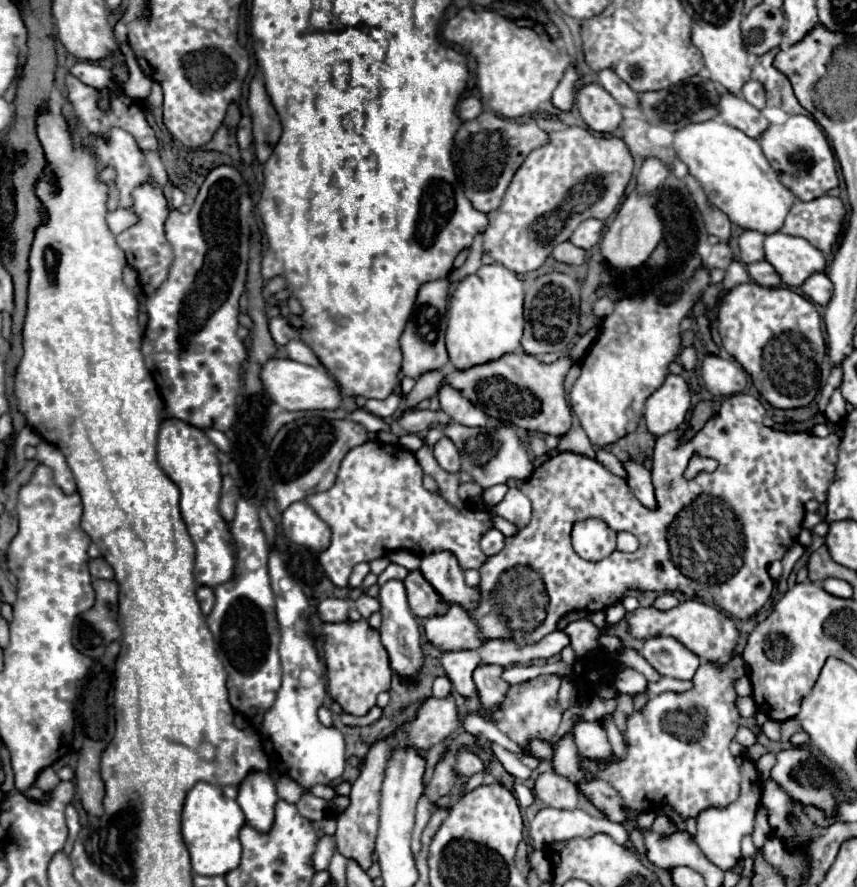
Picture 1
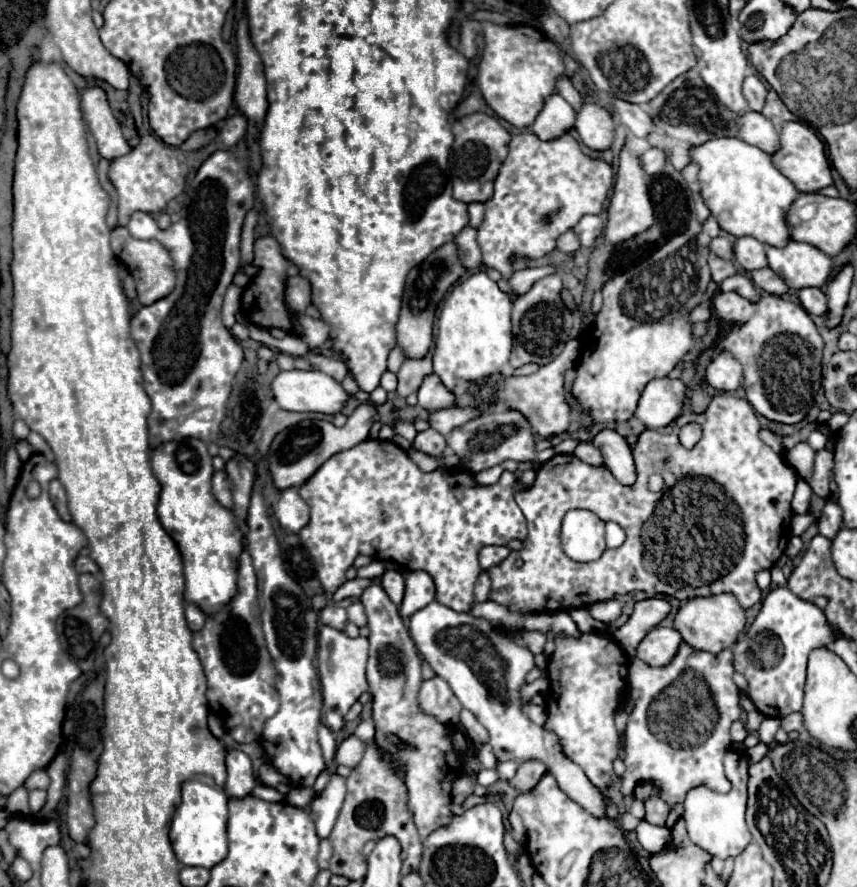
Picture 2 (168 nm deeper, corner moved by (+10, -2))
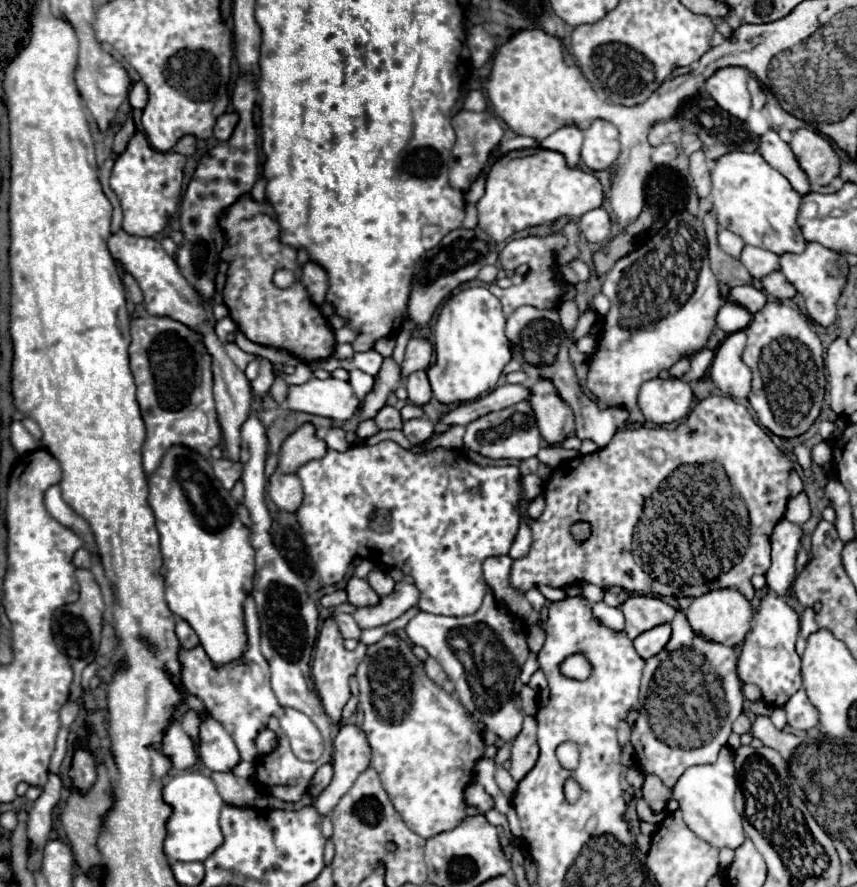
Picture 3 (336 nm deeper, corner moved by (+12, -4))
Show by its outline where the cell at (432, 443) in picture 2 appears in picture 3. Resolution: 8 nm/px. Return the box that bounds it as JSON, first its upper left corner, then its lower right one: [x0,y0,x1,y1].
[401,418,433,446]

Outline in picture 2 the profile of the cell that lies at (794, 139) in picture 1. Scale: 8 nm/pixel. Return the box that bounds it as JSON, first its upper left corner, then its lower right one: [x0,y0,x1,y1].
[771,122,833,192]

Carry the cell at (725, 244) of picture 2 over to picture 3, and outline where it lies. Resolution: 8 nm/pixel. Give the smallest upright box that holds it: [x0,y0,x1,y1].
[719,230,745,258]

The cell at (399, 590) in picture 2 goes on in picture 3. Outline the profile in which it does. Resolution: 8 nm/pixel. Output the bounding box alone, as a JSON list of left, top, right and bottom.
[367,570,395,596]

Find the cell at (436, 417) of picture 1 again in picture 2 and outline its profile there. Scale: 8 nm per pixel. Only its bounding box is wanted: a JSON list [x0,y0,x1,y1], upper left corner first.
[429,406,481,436]

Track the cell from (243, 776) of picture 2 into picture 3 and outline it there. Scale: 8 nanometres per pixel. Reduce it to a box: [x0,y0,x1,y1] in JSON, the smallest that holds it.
[173,676,239,772]

